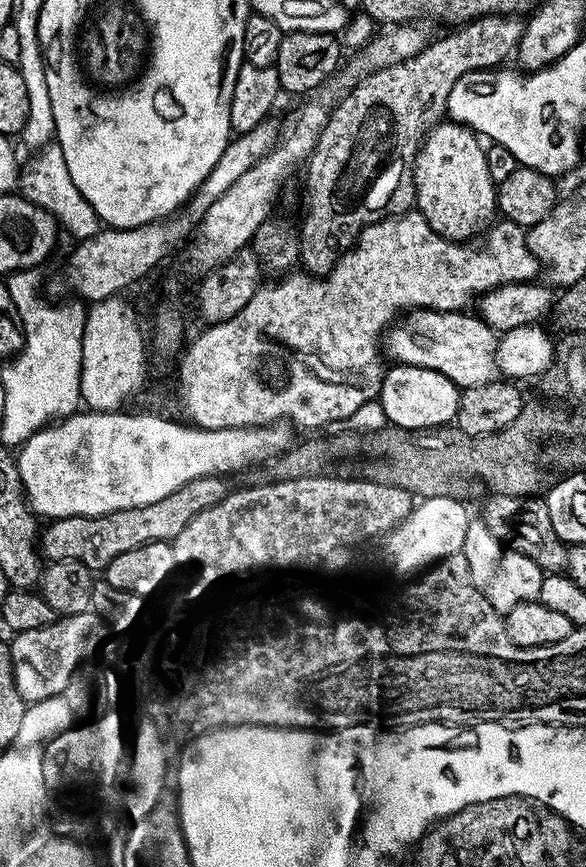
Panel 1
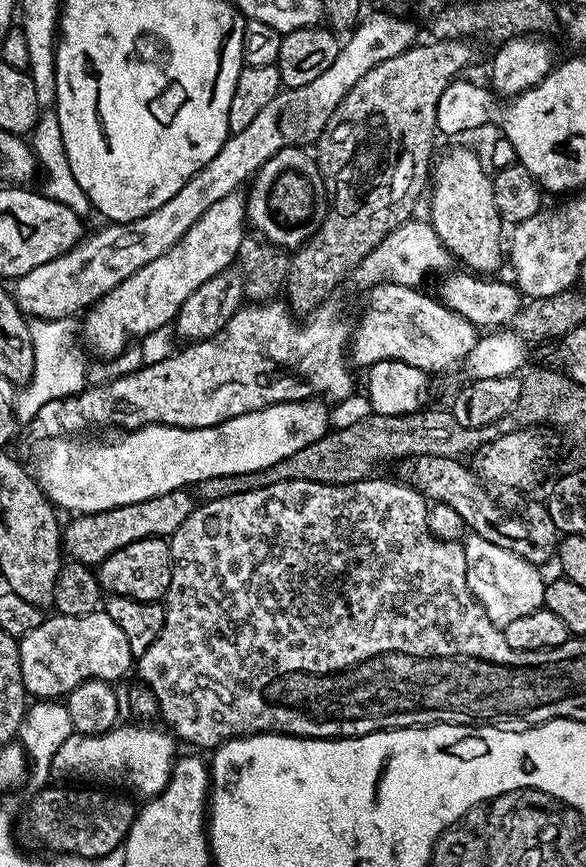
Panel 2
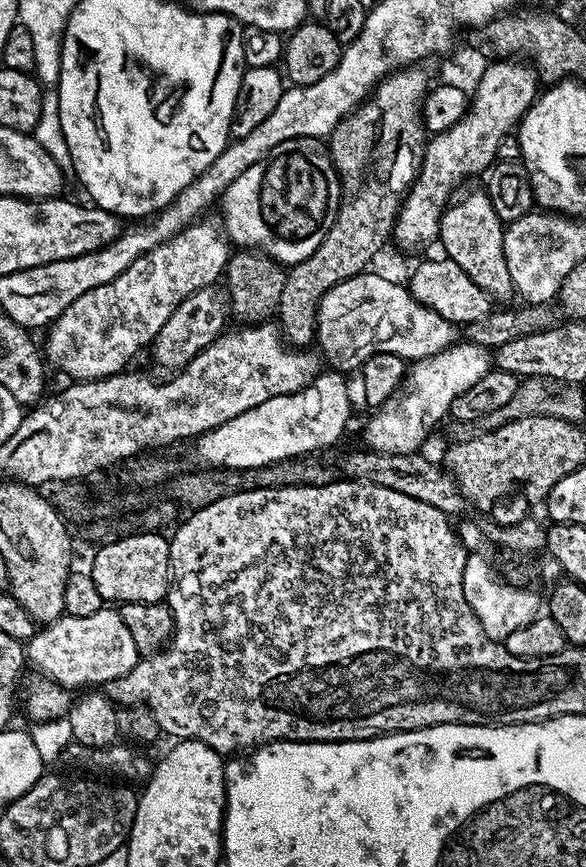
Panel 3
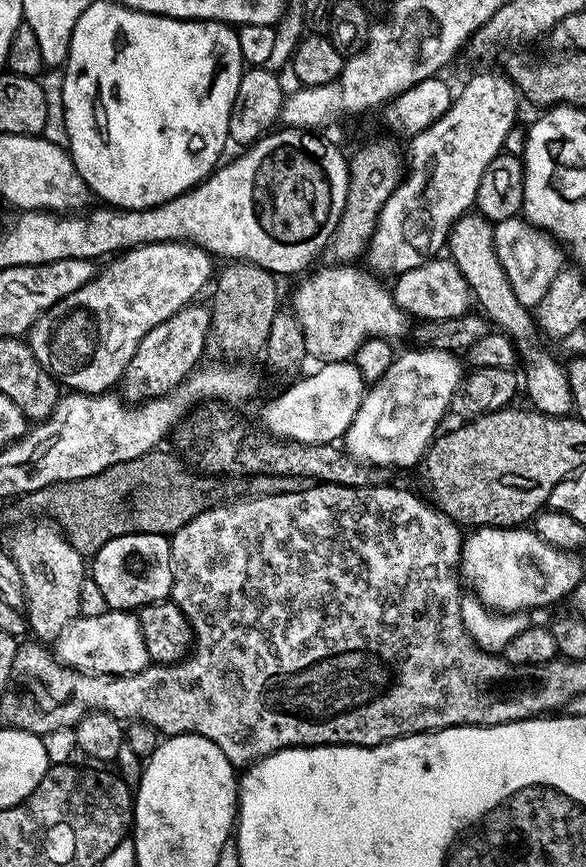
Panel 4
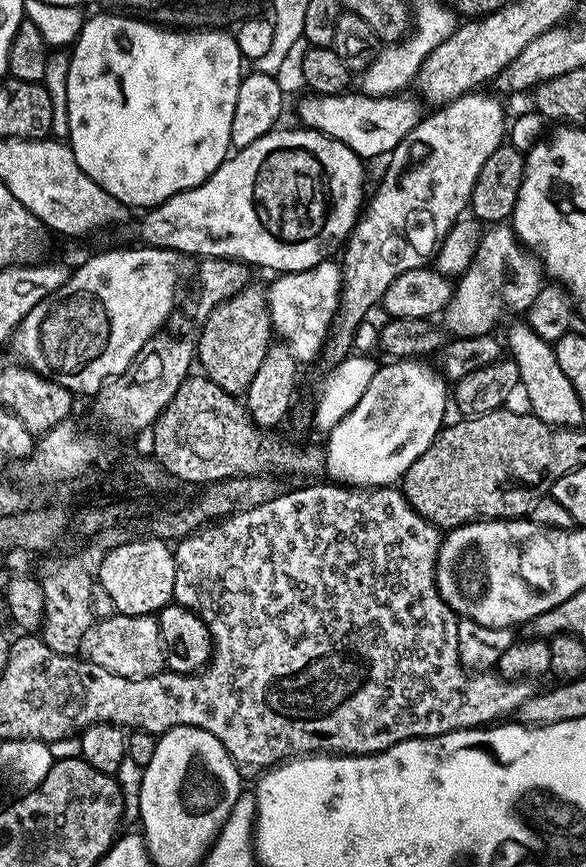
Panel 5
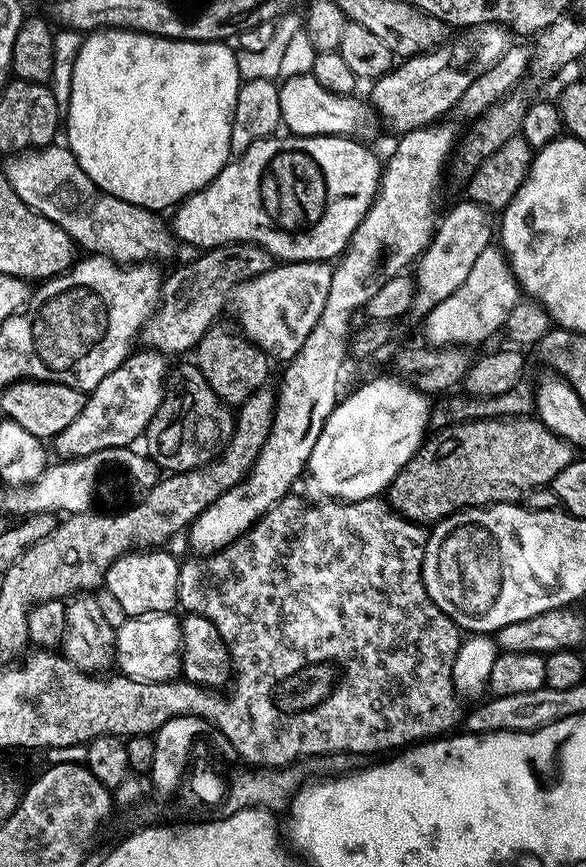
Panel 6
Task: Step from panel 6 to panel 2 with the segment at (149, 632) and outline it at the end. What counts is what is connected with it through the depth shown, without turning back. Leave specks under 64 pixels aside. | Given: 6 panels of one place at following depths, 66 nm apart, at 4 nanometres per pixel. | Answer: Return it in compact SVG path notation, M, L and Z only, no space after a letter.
M102 610L85 616L49 615L30 634L19 637L24 691L32 698L64 698L83 680L117 682L134 668L134 657L126 634Z

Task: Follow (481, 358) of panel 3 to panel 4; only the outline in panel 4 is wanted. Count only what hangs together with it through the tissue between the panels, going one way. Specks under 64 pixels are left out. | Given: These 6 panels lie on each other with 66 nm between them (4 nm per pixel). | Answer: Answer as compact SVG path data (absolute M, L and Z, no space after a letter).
M416 346L413 349L413 352L400 352L380 380L365 391L358 414L354 414L354 422L350 422L348 432L342 439L348 455L361 460L363 464L374 464L377 468L393 470L412 468L415 464L417 467L437 435L436 427L439 426L440 419L449 415L452 395L462 379L461 357L457 353L437 348Z

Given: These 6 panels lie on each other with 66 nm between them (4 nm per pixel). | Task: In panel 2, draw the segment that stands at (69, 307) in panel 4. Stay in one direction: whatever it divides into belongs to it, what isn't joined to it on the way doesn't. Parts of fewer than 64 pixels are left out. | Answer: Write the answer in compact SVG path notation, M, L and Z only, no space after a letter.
M239 191L226 194L219 202L214 202L182 238L162 258L154 258L154 262L146 262L142 270L136 270L126 282L114 286L114 290L107 292L101 300L97 300L91 308L83 313L84 332L82 328L82 340L89 349L93 348L100 358L111 358L119 355L127 348L132 339L131 336L144 336L147 332L156 332L159 328L164 328L173 323L179 312L179 307L185 302L194 290L198 289L202 283L207 282L220 271L231 269L237 263L236 255L238 246L242 246L246 235L246 200Z

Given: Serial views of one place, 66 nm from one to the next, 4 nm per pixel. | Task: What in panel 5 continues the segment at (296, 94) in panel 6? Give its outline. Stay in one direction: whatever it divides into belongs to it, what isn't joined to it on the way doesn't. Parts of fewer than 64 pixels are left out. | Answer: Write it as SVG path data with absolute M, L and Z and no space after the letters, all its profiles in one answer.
M348 90L339 96L304 94L296 112L303 127L312 128L350 146L350 150L358 153L365 162L371 162L375 156L387 157L422 119L422 111L408 94L365 96L359 90Z

